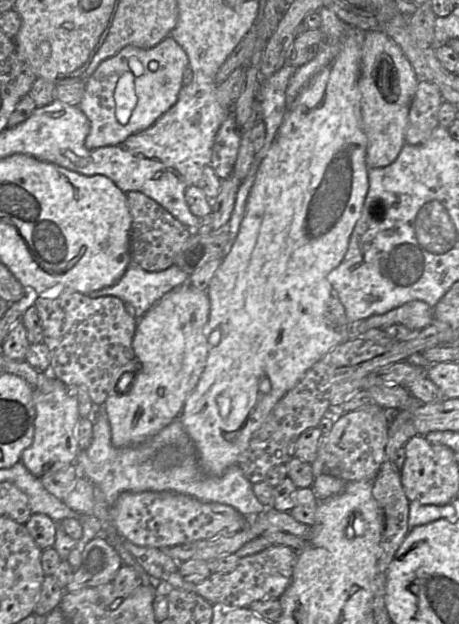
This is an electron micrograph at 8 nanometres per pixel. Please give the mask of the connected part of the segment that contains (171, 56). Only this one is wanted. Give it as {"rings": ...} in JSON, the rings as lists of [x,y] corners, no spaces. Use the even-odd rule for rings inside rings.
{"rings":[[[167,36],[156,46],[148,49],[128,45],[115,56],[104,60],[86,80],[83,98],[77,105],[90,122],[85,147],[92,150],[118,145],[129,136],[152,126],[176,103],[183,86],[182,78],[186,67],[189,67],[188,56],[172,36]]]}

